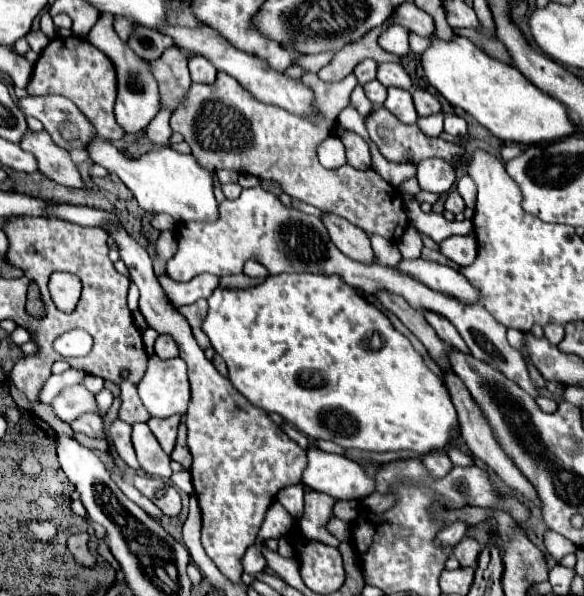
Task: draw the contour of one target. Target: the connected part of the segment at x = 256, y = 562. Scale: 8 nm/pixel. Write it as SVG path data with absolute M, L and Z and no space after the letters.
M259 546L249 548L249 552L245 552L245 560L241 560L241 562L245 564L245 572L251 574L251 576L255 576L257 572L263 572L263 568L267 566L267 560L265 560L265 556L261 554Z

